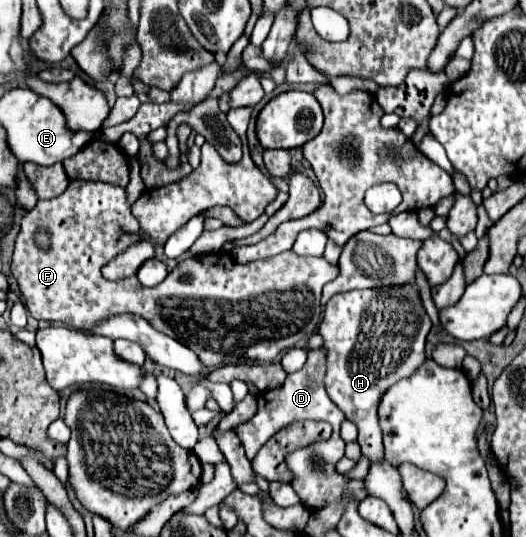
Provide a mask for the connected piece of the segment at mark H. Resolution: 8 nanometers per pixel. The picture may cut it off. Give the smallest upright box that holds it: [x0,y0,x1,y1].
[318,284,432,464]

